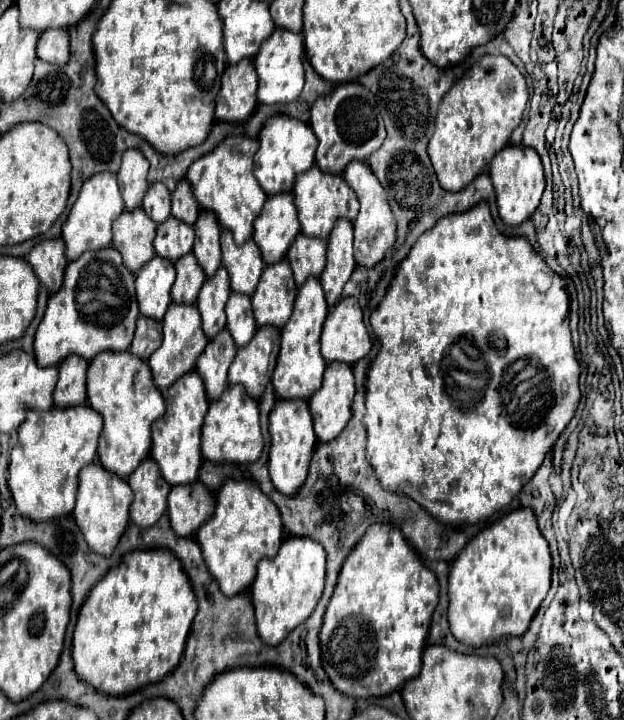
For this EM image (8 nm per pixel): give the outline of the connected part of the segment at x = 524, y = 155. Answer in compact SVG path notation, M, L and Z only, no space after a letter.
M507 146L501 152L497 152L493 162L489 164L489 176L495 186L501 220L509 226L525 222L539 206L541 194L545 190L545 176L539 154L527 146Z

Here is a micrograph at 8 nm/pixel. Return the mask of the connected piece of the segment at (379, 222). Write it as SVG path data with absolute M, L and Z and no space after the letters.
M349 162L349 166L343 170L343 178L345 182L353 188L353 192L359 198L359 214L353 220L353 228L355 228L355 260L359 266L375 266L385 252L393 246L395 242L395 218L391 214L391 208L387 204L387 196L383 186L379 184L379 180L375 178L375 174L369 170L369 166L365 162Z

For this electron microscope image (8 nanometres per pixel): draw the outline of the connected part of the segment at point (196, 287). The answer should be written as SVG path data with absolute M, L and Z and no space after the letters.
M185 254L185 258L179 258L175 262L175 270L177 270L177 278L171 290L173 302L193 304L205 282L205 272L201 270L201 266L197 266L193 254Z

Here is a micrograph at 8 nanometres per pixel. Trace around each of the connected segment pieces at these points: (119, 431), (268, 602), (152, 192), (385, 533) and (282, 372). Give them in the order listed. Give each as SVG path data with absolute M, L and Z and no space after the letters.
M101 352L89 362L87 370L87 402L103 416L103 432L99 438L99 462L105 470L127 480L129 474L151 452L151 424L165 414L165 400L153 386L151 370L145 360L131 352Z
M291 536L281 544L279 554L275 558L263 558L257 564L257 578L251 584L251 602L255 608L255 622L257 622L257 630L259 630L261 640L275 646L295 626L299 626L303 620L307 620L323 594L323 586L325 586L325 550L313 538Z
M153 182L147 190L141 206L153 222L161 224L171 216L171 194L161 182Z
M371 524L359 544L349 552L341 568L337 586L329 600L319 632L321 662L333 686L345 696L369 698L387 696L399 690L409 678L421 670L421 654L425 648L429 622L439 602L439 584L435 574L423 564L421 556L405 540L395 524Z
M307 278L305 286L299 288L293 314L285 328L281 330L281 350L277 356L277 366L273 370L273 386L279 398L303 398L309 400L317 388L323 382L323 372L327 362L323 360L319 352L319 338L321 338L321 328L327 316L327 302L325 302L325 292L321 290L321 284L317 278Z

